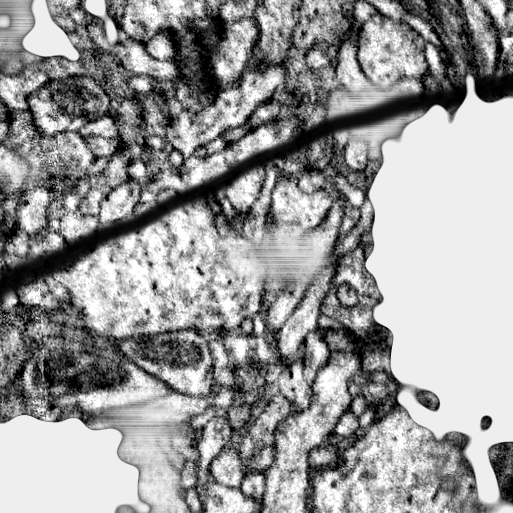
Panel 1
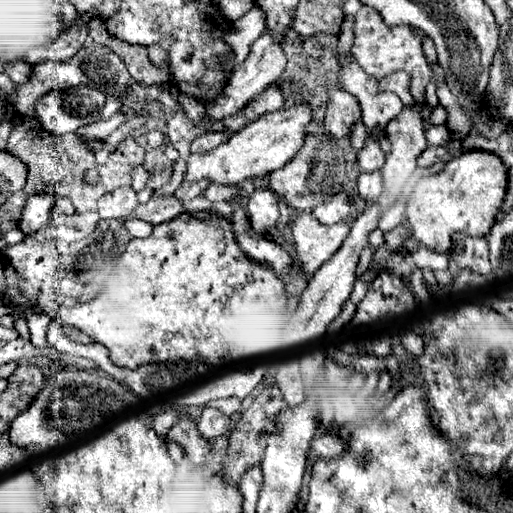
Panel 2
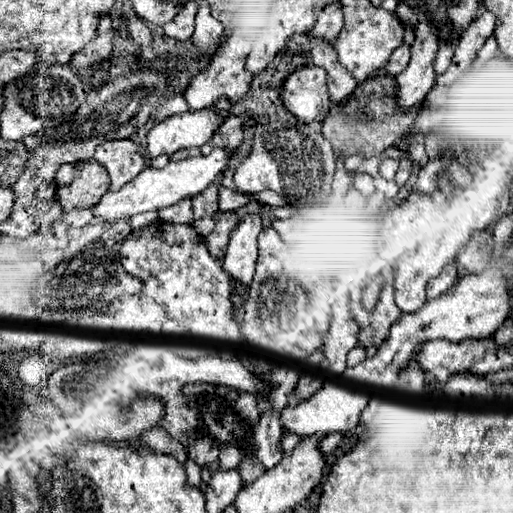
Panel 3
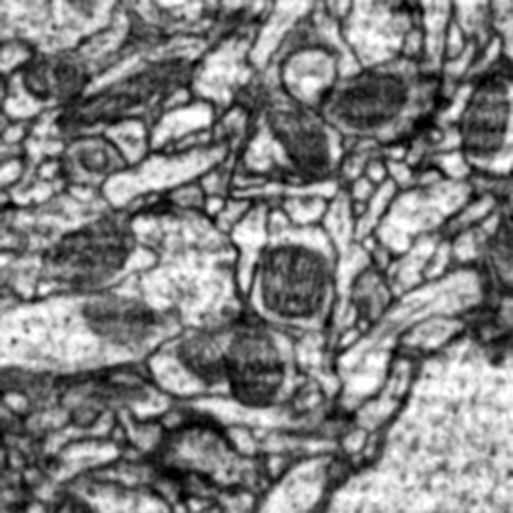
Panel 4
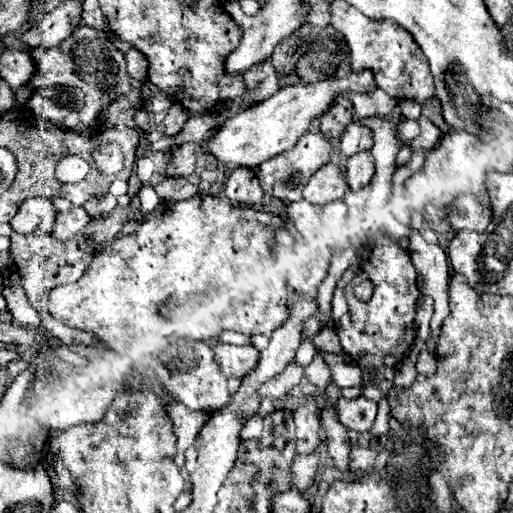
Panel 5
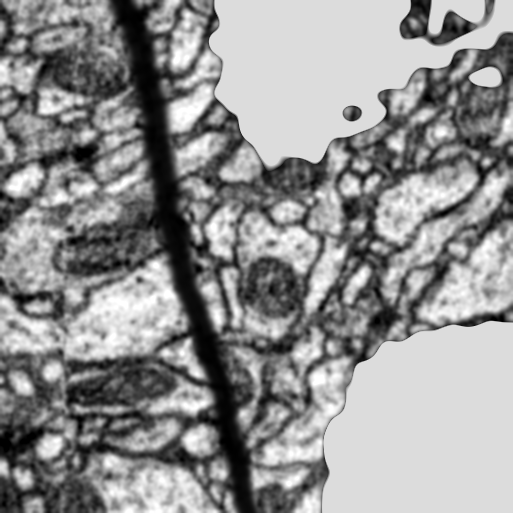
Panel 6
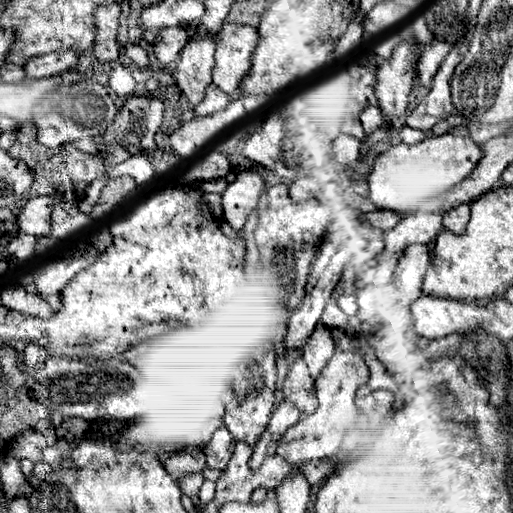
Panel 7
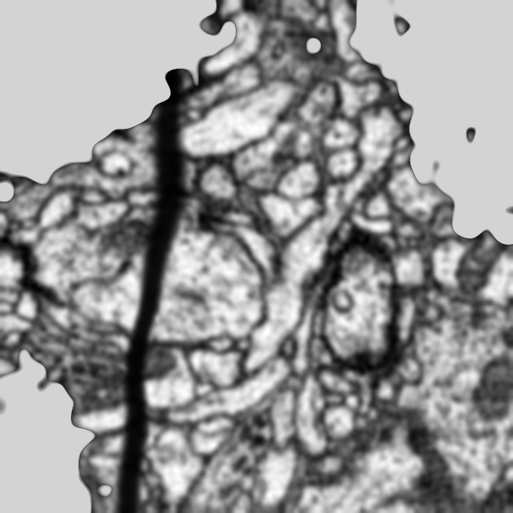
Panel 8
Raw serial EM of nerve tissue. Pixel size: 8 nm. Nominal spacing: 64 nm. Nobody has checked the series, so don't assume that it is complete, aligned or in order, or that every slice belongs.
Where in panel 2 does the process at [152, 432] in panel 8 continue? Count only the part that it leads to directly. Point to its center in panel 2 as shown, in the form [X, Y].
[164, 422]

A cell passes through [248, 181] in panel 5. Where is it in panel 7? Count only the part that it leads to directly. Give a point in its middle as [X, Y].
[239, 200]

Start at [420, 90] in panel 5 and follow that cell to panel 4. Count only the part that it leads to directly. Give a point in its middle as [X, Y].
[376, 28]

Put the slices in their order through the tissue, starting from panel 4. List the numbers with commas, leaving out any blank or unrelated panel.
4, 3, 6, 7, 1, 2, 8, 5

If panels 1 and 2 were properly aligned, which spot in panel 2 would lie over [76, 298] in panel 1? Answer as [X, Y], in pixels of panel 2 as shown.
[91, 337]

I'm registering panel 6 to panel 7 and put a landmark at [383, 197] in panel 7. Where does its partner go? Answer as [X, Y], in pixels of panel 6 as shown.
[388, 223]

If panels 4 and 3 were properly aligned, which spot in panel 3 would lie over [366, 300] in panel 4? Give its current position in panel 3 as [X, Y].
[372, 315]

